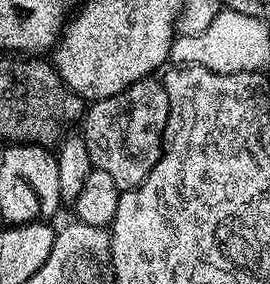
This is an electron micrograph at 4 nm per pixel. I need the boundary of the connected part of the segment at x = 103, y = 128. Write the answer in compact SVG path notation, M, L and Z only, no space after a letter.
M157 78L140 80L119 94L111 94L111 98L92 101L83 117L83 137L92 167L111 174L122 190L137 188L159 162L168 117L167 90Z

